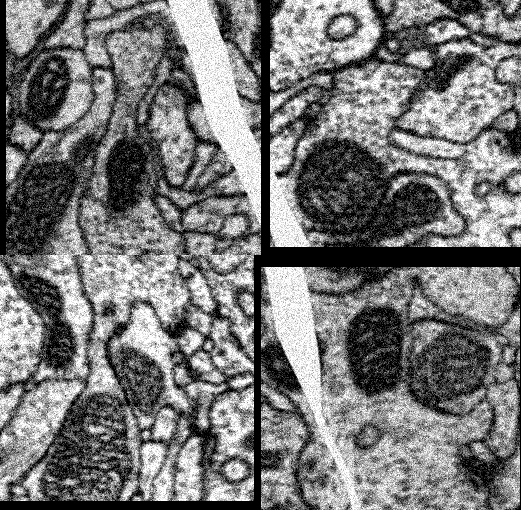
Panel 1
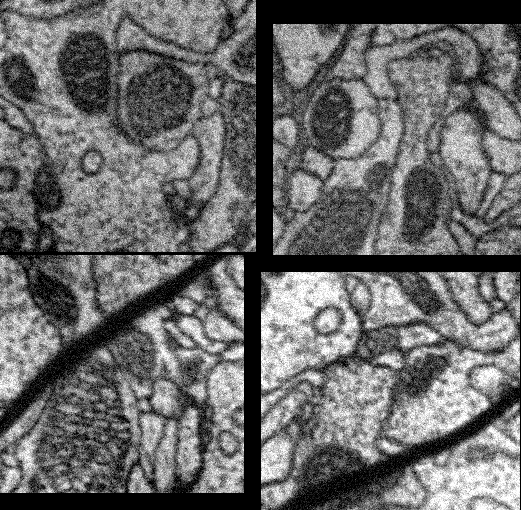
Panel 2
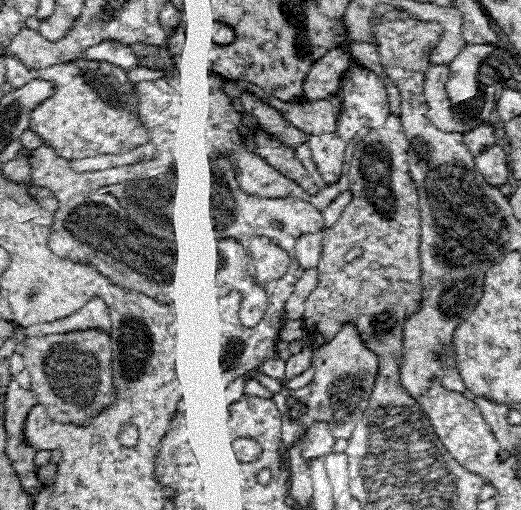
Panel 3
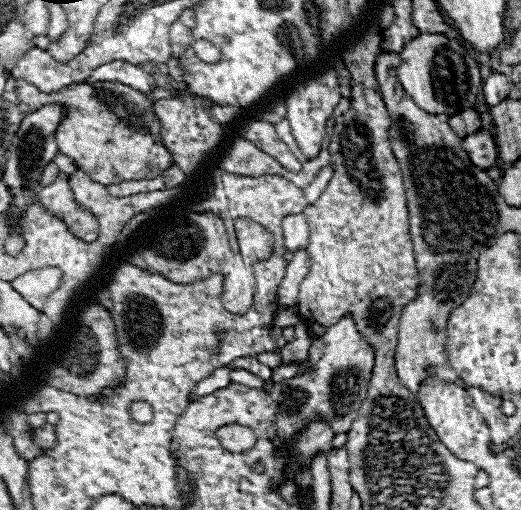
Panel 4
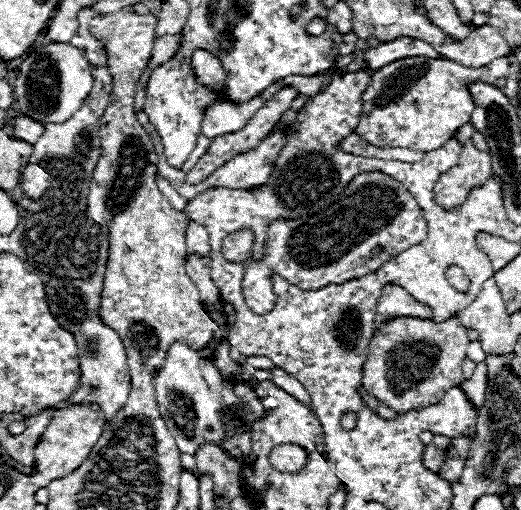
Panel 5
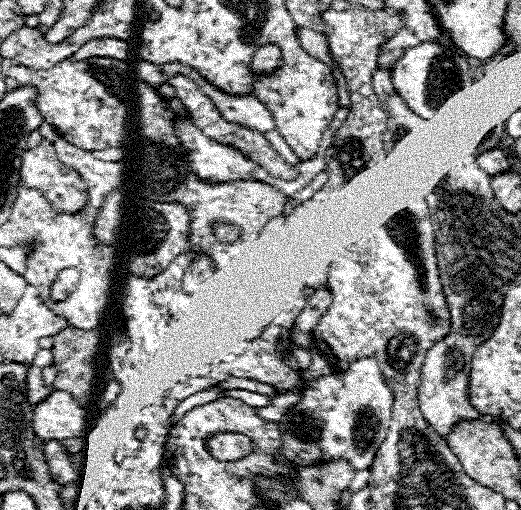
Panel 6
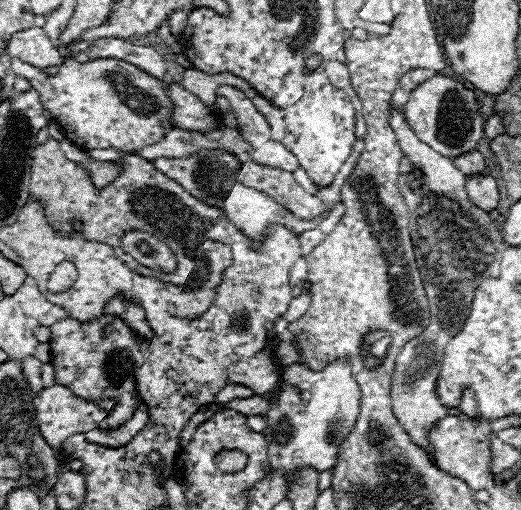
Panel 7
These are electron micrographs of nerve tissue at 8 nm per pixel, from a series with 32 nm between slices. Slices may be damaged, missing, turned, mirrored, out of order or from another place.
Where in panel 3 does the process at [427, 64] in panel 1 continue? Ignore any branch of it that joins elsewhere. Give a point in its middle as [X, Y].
[140, 73]

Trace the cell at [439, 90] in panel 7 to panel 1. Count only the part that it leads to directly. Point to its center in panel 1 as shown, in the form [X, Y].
[56, 90]

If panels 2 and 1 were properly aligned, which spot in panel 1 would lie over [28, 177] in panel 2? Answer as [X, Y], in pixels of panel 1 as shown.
[295, 457]

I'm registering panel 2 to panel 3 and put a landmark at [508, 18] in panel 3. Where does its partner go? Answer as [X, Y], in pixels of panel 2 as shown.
[319, 54]

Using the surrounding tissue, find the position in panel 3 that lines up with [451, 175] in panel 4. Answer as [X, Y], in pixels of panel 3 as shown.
[463, 195]

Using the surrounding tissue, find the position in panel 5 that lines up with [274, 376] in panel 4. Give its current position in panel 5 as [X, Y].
[250, 395]

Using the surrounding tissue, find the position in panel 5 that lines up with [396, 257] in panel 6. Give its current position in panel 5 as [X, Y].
[124, 227]

